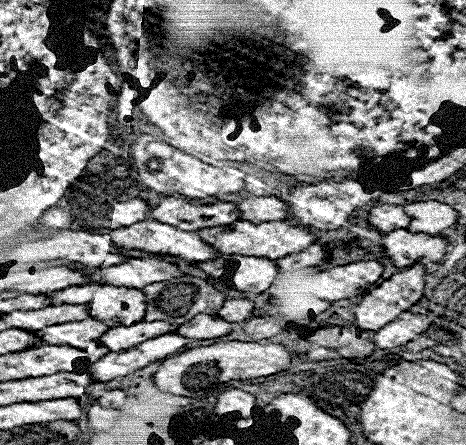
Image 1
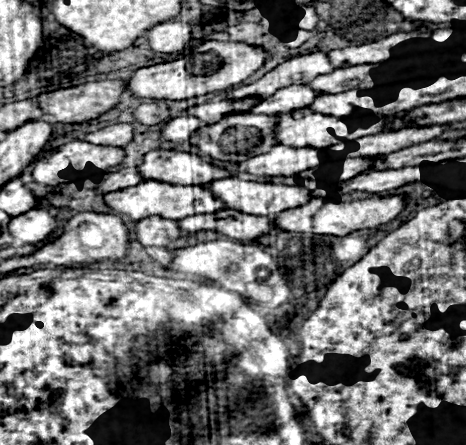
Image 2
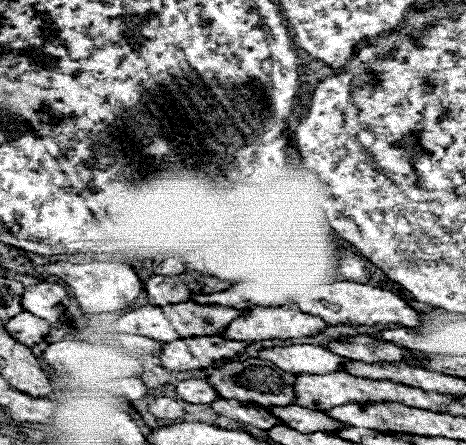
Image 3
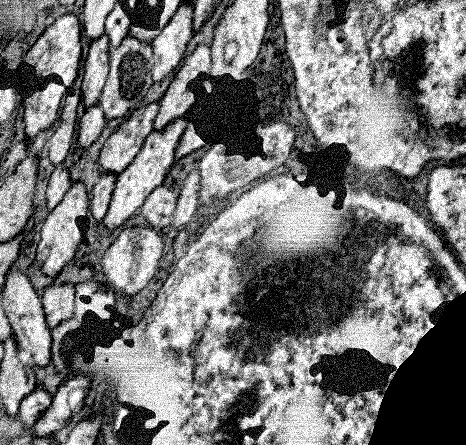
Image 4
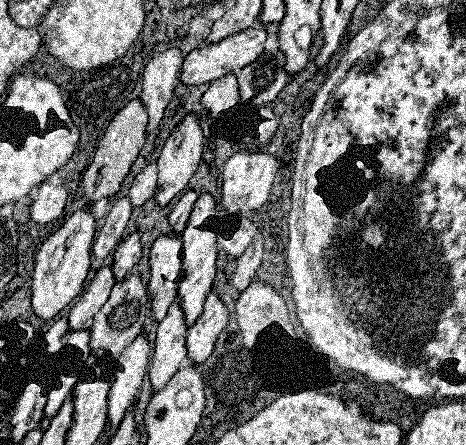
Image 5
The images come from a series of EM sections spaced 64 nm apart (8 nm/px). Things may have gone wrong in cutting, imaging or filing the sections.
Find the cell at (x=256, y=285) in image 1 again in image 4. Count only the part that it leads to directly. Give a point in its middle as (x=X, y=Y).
(x=120, y=148)

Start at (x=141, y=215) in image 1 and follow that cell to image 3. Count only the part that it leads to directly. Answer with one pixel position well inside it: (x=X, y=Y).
(x=360, y=305)

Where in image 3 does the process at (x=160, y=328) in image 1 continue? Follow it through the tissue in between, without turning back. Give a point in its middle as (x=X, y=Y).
(x=303, y=419)

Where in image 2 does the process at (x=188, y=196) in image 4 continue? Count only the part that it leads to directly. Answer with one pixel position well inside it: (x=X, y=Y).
(x=158, y=253)

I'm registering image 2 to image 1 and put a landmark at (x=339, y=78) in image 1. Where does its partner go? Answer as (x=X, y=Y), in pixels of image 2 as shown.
(x=75, y=367)

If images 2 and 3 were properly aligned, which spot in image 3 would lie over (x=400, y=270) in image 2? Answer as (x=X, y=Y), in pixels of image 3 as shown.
(x=401, y=243)

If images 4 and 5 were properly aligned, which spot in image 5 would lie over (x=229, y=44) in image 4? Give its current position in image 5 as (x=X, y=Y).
(x=180, y=396)

